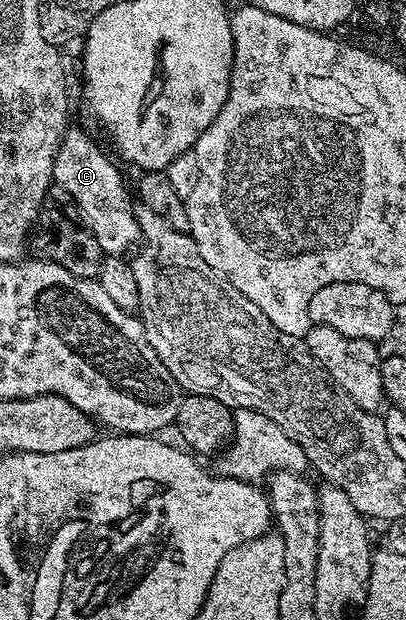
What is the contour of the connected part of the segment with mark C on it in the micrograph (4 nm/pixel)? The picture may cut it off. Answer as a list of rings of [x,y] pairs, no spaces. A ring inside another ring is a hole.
[[[67,129],[62,141],[58,143],[54,152],[53,185],[59,186],[74,201],[75,208],[86,221],[85,229],[96,240],[96,244],[100,244],[103,255],[125,255],[125,250],[129,251],[139,241],[140,231],[131,191],[130,194],[126,191],[117,168],[84,131]]]

